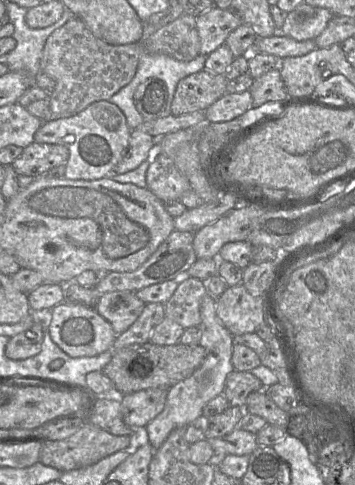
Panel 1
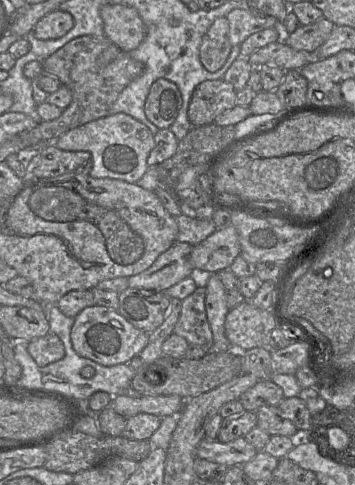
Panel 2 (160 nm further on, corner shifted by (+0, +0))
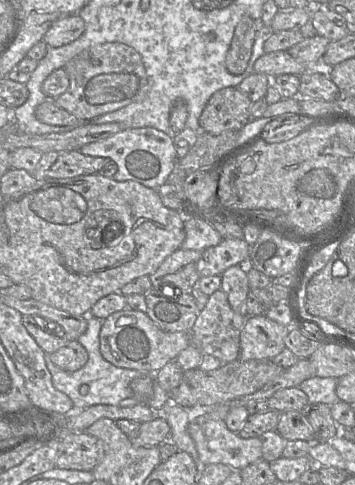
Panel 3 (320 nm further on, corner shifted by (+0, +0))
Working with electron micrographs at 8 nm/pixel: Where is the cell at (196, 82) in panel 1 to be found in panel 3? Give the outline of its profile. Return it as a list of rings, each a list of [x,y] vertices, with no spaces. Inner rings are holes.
[[[239,88],[219,89],[209,98],[200,115],[199,124],[212,135],[227,130],[240,130],[252,120],[249,111],[251,102]]]

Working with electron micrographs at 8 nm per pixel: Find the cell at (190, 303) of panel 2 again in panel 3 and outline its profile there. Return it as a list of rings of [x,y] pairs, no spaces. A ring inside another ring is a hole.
[[[219,289],[209,296],[207,304],[199,312],[189,332],[190,342],[202,354],[212,355],[222,364],[235,361],[239,358],[240,333],[246,319],[246,314],[231,308],[226,293]]]

